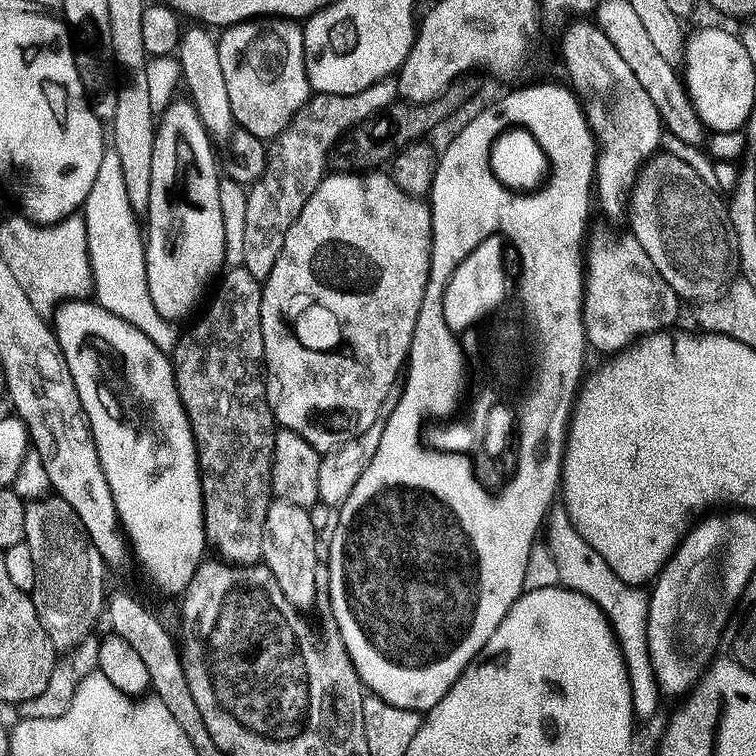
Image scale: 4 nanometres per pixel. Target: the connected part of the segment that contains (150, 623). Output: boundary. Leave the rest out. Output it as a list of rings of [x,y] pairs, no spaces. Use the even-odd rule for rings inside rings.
[[[118,594],[108,604],[108,619],[112,622],[115,635],[128,642],[132,649],[138,651],[142,662],[150,673],[153,693],[161,699],[163,696],[192,694],[186,681],[183,655],[167,628],[140,602],[128,594]]]

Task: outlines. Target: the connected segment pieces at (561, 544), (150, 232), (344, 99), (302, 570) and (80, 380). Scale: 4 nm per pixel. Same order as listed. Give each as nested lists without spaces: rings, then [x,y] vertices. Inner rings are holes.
[[[563,506],[553,507],[546,521],[546,543],[550,554],[554,554],[554,562],[558,566],[558,578],[561,585],[571,592],[582,594],[590,598],[608,616],[608,622],[624,653],[624,664],[628,668],[628,677],[632,683],[634,706],[637,717],[641,721],[652,720],[660,708],[662,693],[656,682],[656,672],[652,669],[652,662],[648,658],[648,605],[650,596],[644,588],[632,588],[606,566],[606,558],[578,534],[574,522],[570,518],[568,509]]]
[[[191,99],[179,100],[169,103],[167,105],[169,108],[165,112],[163,109],[158,120],[150,178],[152,193],[146,213],[148,281],[152,283],[154,306],[158,306],[158,314],[162,314],[162,318],[173,322],[186,319],[203,302],[208,287],[210,292],[228,263],[226,222],[223,221],[222,201],[219,198],[222,164],[220,168],[219,162],[216,161],[216,152],[212,149],[214,141],[208,135],[206,126]]]
[[[392,78],[370,86],[370,90],[362,90],[357,96],[316,94],[296,115],[292,125],[274,141],[268,154],[268,170],[263,179],[251,185],[246,202],[246,258],[243,267],[248,268],[254,278],[263,282],[274,274],[286,234],[302,210],[306,210],[306,202],[314,198],[340,141],[359,129],[356,127],[366,123],[371,116],[387,113],[400,99],[399,83]]]
[[[276,500],[270,506],[268,517],[266,518],[266,530],[264,535],[264,558],[263,563],[278,578],[278,586],[282,586],[282,594],[298,610],[312,608],[316,604],[316,579],[322,576],[322,556],[316,553],[316,524],[312,521],[313,513],[307,508],[292,506],[290,502]]]
[[[73,300],[66,304],[61,304],[55,317],[54,329],[58,342],[64,351],[66,362],[69,363],[71,374],[74,376],[74,382],[77,383],[78,394],[81,395],[82,406],[85,407],[86,414],[90,418],[90,426],[93,428],[94,440],[97,443],[98,454],[101,456],[102,470],[106,474],[106,482],[109,483],[114,502],[117,506],[119,523],[124,529],[131,547],[134,549],[134,556],[140,559],[142,567],[148,571],[148,576],[165,592],[168,596],[183,597],[185,590],[194,582],[194,574],[198,574],[200,565],[206,559],[206,553],[209,551],[208,535],[204,525],[204,495],[202,494],[202,482],[200,481],[200,463],[198,462],[198,450],[196,449],[196,439],[192,429],[192,419],[188,417],[188,411],[182,398],[180,390],[176,385],[176,370],[169,353],[158,350],[142,330],[130,326],[130,322],[122,322],[110,310],[106,310],[102,305],[88,300]]]

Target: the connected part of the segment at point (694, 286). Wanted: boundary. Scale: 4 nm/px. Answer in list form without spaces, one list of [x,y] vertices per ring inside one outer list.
[[[657,154],[645,164],[637,178],[630,201],[631,235],[650,254],[650,262],[658,266],[658,274],[666,278],[681,301],[701,306],[723,299],[741,275],[739,240],[731,222],[729,205],[719,191],[711,189],[693,167],[681,159]]]

